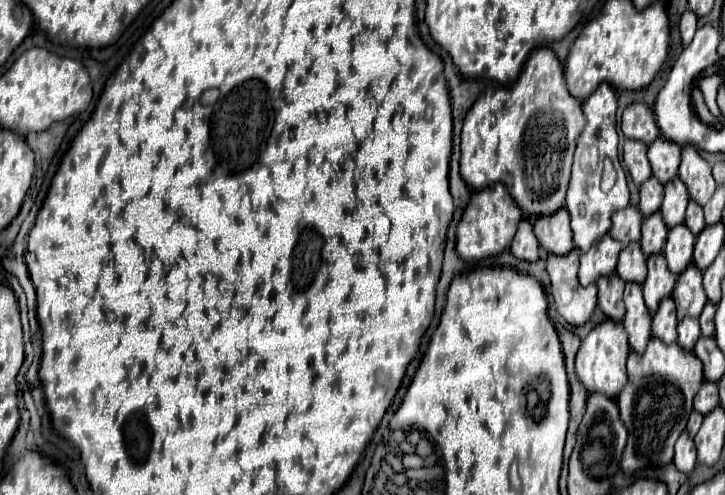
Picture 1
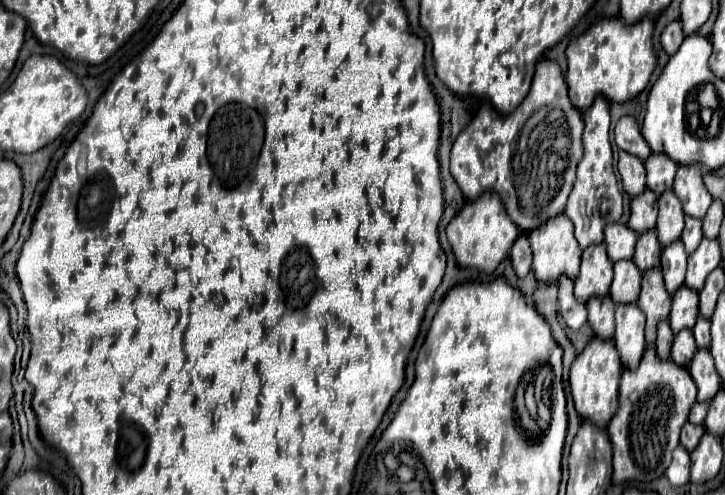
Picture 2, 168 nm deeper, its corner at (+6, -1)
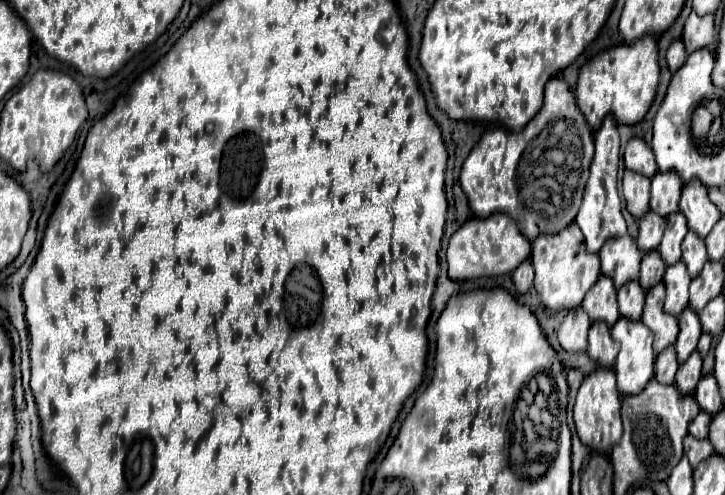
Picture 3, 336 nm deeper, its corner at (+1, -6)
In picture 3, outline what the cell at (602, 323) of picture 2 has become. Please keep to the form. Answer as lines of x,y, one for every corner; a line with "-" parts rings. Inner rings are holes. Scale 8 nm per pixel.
594,322
588,334
588,356
602,368
612,368
618,356
618,342
612,340
610,328
604,322

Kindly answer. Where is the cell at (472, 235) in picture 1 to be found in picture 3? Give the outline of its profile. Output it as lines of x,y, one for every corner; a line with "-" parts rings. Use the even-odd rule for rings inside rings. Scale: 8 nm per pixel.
496,212
484,220
472,218
464,226
460,226
448,244
446,260
448,260
448,278
454,282
474,280
482,276
500,276
510,274
530,258
530,242
516,228
516,222
502,212

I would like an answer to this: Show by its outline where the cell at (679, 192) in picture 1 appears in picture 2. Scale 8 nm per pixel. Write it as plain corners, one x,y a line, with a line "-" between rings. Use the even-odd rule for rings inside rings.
673,191
659,195
659,217
657,217
657,235
659,243
667,245
681,237
683,231
683,209

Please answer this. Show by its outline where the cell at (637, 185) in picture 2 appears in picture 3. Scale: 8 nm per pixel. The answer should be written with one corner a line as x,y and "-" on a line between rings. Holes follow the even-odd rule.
626,170
622,180
622,194
626,200
626,210
634,218
644,216
644,212
648,212
650,202
650,178

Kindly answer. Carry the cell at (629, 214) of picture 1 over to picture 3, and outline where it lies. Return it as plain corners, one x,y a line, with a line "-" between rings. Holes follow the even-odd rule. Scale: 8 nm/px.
626,234
620,238
610,238
600,250
602,274
610,276
614,286
620,288
626,282
638,280
642,252
636,248
636,242

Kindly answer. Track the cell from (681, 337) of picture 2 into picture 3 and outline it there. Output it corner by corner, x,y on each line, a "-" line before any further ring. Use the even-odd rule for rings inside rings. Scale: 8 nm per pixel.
694,352
680,368
676,374
676,388
680,392
680,396
688,396
694,394
696,384
700,380
700,370
702,370
702,356
698,352

